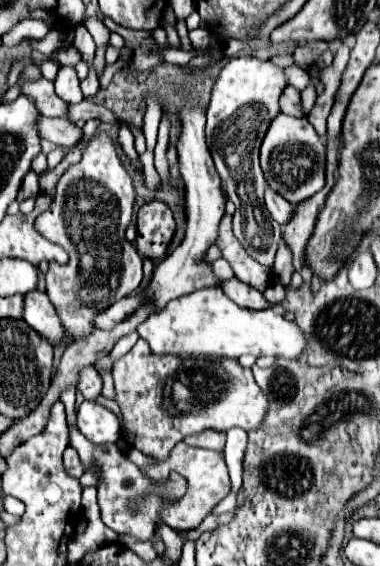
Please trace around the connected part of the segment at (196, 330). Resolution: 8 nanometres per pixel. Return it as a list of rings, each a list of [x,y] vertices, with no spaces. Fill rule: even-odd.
[[[218,286],[170,300],[164,310],[148,316],[136,332],[150,344],[152,352],[180,356],[182,360],[188,356],[240,358],[242,354],[296,358],[306,346],[302,330],[294,322],[284,320],[278,310],[240,308]]]

